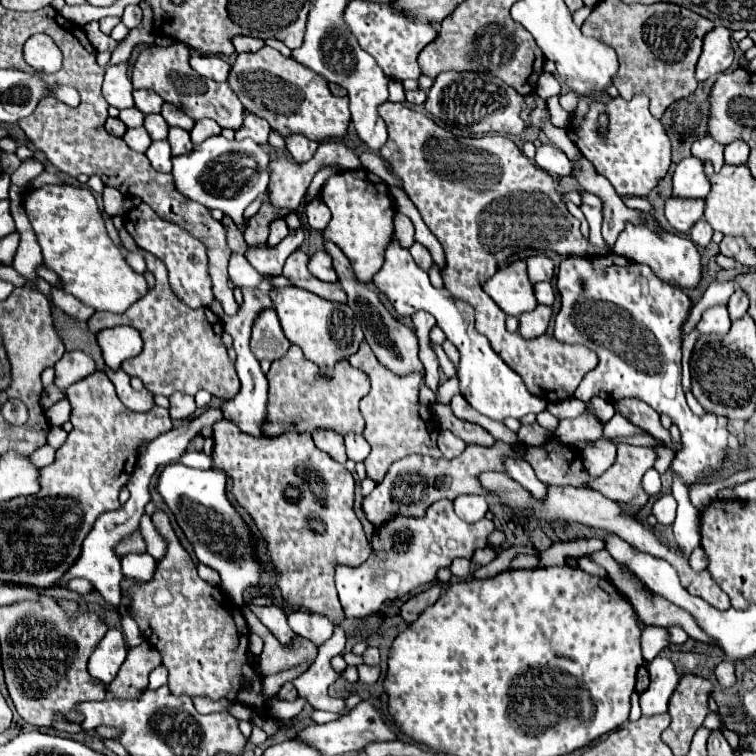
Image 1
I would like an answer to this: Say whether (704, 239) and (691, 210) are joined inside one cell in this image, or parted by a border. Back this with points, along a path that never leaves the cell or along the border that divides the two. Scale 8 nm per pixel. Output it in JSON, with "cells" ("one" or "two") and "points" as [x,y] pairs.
{"cells":"two","points":[[688,236],[690,229],[694,226],[694,223],[703,218]]}

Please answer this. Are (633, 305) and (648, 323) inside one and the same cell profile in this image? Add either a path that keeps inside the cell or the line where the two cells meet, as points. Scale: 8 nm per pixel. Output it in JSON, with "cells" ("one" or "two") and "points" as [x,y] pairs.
{"cells":"one","points":[[641,315]]}

